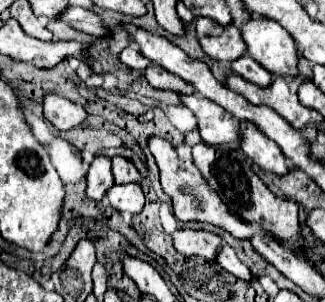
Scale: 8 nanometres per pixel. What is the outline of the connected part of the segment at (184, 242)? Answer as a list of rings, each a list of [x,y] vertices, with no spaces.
[[[176,229],[172,233],[172,241],[178,253],[198,255],[208,261],[216,257],[216,249],[220,247],[220,237],[216,233],[200,229]]]

